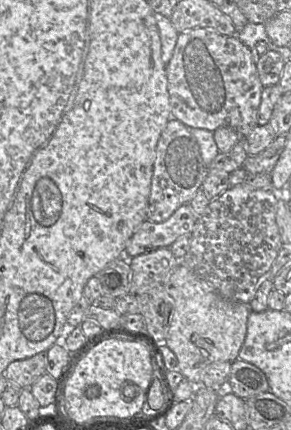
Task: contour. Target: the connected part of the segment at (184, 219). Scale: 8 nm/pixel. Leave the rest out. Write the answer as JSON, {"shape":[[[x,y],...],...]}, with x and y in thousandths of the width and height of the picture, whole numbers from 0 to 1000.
{"shape":[[[636,472],[564,516],[498,512],[443,556],[426,595],[457,600],[540,577],[581,577],[619,549],[660,542],[680,505],[653,472]]]}

